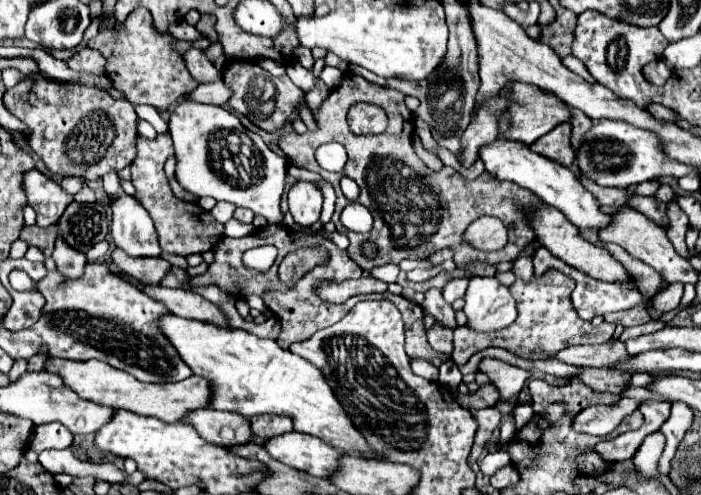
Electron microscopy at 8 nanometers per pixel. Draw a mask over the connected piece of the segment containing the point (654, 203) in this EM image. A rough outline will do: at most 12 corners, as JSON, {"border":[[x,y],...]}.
{"border":[[630,192],[628,206],[656,224],[668,220],[666,204],[654,196]]}

